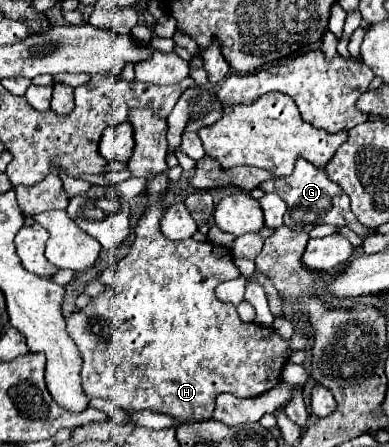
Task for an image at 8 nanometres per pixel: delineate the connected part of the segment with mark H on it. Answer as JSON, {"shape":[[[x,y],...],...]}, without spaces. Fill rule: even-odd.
{"shape":[[[133,110],[129,122],[135,128],[135,148],[127,168],[131,176],[147,180],[147,208],[135,226],[135,242],[131,244],[129,254],[101,274],[99,280],[103,282],[105,292],[91,298],[83,310],[67,316],[67,334],[73,338],[83,358],[81,384],[87,396],[111,400],[115,406],[129,412],[151,410],[165,414],[175,418],[179,426],[207,422],[213,416],[217,394],[231,392],[239,398],[249,398],[273,388],[279,382],[281,368],[289,356],[287,352],[303,350],[307,340],[301,332],[295,332],[293,338],[285,342],[273,328],[269,332],[253,322],[243,322],[233,304],[221,302],[215,296],[217,284],[241,276],[229,248],[211,242],[195,242],[193,238],[173,242],[163,236],[159,222],[167,208],[165,196],[169,186],[169,168],[165,162],[167,122],[151,110]]]}

